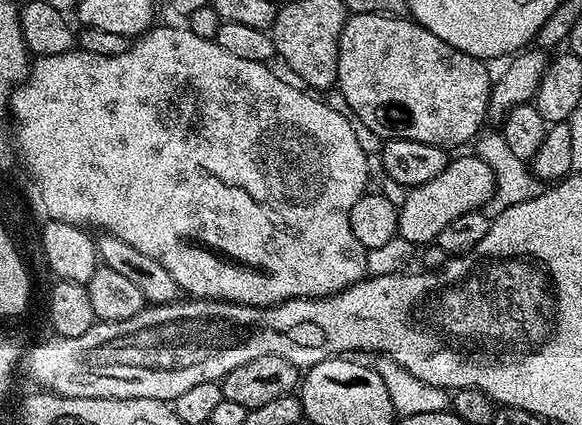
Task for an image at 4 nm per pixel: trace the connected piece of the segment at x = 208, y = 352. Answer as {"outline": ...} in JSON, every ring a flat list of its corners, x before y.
{"outline":[[397,272,395,274,378,274,375,276,365,277,363,280,356,283,355,286,350,286,346,290,339,290,336,294,328,294,325,298,291,298,290,300,286,300,285,302,279,302,277,306,243,306,242,304,238,304,237,302,213,302,206,298,198,298,195,300,181,300,179,302,171,302,170,304,166,304,165,306,153,306,149,305,142,312,138,312,138,316,134,316,130,320,122,320,121,322,100,322,97,325,94,325,90,328,90,332,82,332,82,336,74,336,73,338,57,338,55,336,49,337,49,342,40,342,31,347,25,354,23,358,23,369,28,369,30,373,32,373,32,378,36,382,41,382,41,387,51,388,55,393,60,394,63,398,159,398,161,400,175,400,178,395,182,392,186,392,190,388,194,388,194,384,206,384,207,382,220,382,221,379,224,379,225,376,231,372,232,369,238,368,239,365,246,364,247,361,255,360,260,356,266,356,267,354,273,354,274,356,282,356,285,357,286,360,290,362,290,364,297,366,299,368,307,368,309,366,313,366,314,364,318,364,324,357,326,356,340,356,347,352,352,352,348,350,368,350,373,346,377,351,375,352,380,356,387,356,392,359,392,361,397,362,402,368,406,368,409,372,411,372,414,377,418,380,422,380,423,382,427,382,430,386,438,386,444,387,444,374,432,374,432,362,428,362,428,354,422,354,422,346,424,346,423,341,421,342,412,342,411,336,403,331,403,327,408,323,408,313,415,309,417,305,417,301,412,298,412,294,419,294,420,290,424,288,424,272,414,272,414,274,404,274,405,272]]}

